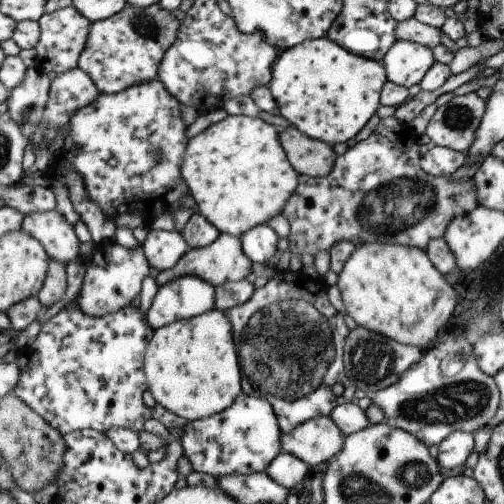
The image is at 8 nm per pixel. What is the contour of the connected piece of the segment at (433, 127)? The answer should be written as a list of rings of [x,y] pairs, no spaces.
[[[475,92],[454,96],[429,118],[424,134],[435,146],[465,153],[485,112],[485,101]]]

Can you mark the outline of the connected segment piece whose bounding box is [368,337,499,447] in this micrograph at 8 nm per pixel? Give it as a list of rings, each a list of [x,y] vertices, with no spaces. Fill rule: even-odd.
[[[461,337],[447,338],[447,340],[439,342],[435,348],[431,348],[429,352],[425,350],[421,358],[413,366],[407,368],[394,384],[373,392],[368,398],[371,400],[371,404],[381,408],[383,424],[387,424],[389,428],[403,430],[419,440],[421,444],[431,447],[439,445],[451,432],[460,431],[474,434],[483,428],[497,410],[499,392],[497,392],[493,378],[479,372],[477,364],[475,364],[472,346]]]

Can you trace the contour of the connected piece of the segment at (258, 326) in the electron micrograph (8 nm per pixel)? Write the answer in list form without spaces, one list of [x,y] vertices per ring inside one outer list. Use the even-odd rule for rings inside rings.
[[[275,270],[269,281],[254,290],[247,302],[223,310],[231,324],[233,348],[241,376],[240,392],[247,396],[265,397],[273,410],[279,431],[283,434],[291,432],[301,422],[327,417],[339,404],[351,403],[356,390],[343,375],[343,342],[349,334],[343,315],[336,312],[329,303],[325,282],[302,273],[301,270]],[[335,382],[343,386],[343,394],[339,397],[331,392],[331,386]]]

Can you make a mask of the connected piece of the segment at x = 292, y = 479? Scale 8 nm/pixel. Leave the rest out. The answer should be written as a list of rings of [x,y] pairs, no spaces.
[[[282,452],[269,462],[266,474],[273,482],[289,491],[289,488],[297,484],[308,471],[309,467],[305,465],[305,462],[297,460],[293,454]]]

